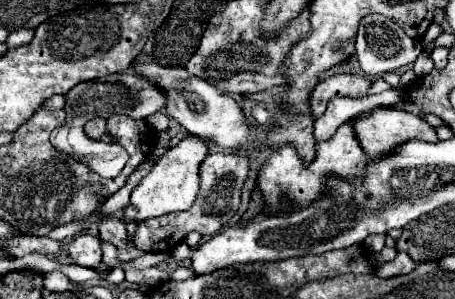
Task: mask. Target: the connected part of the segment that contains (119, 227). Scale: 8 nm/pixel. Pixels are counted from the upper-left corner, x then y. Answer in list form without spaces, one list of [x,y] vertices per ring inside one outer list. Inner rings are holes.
[[[112,215],[100,219],[98,231],[100,231],[100,239],[102,241],[110,241],[118,249],[124,249],[124,247],[130,245],[130,239],[128,239],[128,231],[126,231],[124,221],[120,221],[120,219],[112,217]]]

